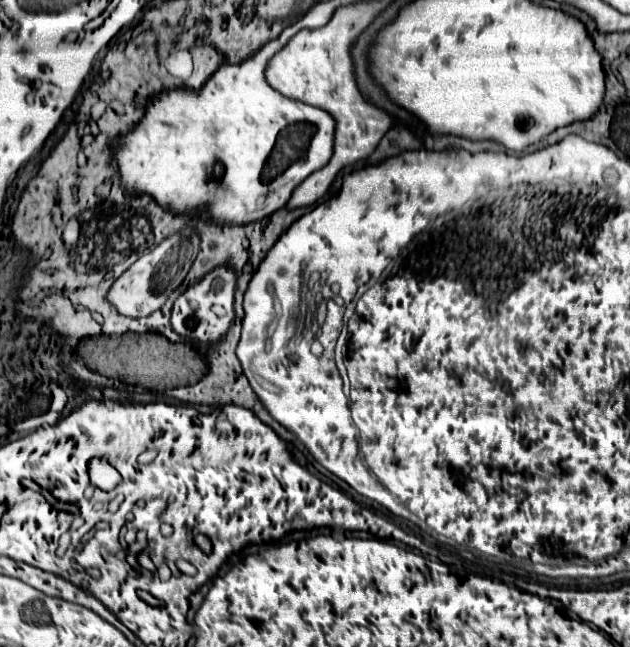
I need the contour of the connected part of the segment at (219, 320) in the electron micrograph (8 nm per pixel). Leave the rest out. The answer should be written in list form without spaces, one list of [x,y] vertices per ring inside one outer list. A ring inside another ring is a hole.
[[[221,264],[219,268],[213,268],[203,278],[199,278],[195,284],[191,284],[173,304],[171,310],[171,326],[175,332],[179,332],[185,340],[191,340],[199,346],[207,346],[211,342],[217,342],[229,328],[233,320],[233,292],[237,284],[235,268],[229,264]],[[193,318],[195,326],[189,328],[187,320]]]

